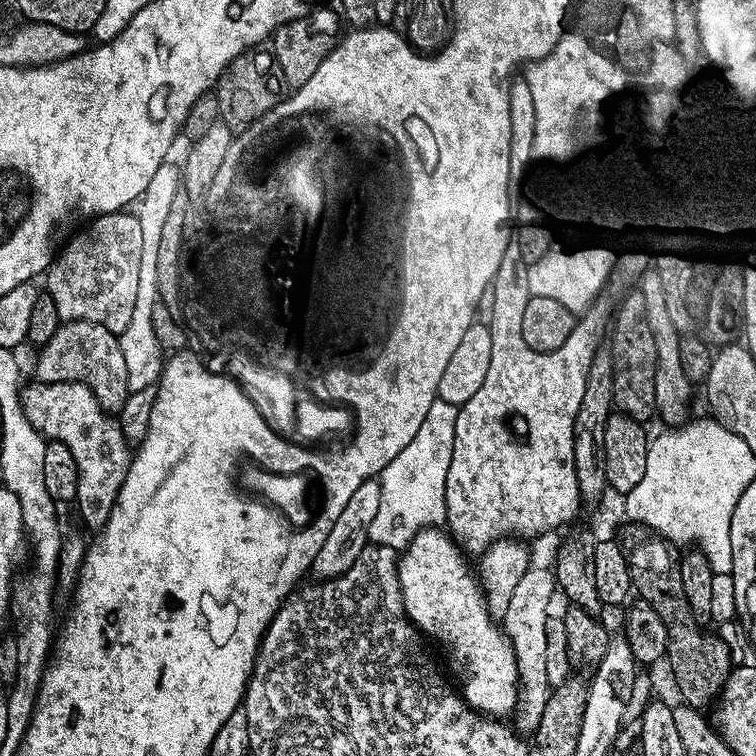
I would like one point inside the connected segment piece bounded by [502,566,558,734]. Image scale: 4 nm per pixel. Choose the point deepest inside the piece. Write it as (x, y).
(524, 624)

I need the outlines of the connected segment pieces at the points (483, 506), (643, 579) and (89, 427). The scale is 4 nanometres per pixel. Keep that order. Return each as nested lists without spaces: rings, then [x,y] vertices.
[[[515,242],[509,243],[506,254],[502,258],[502,266],[498,266],[498,274],[494,274],[492,283],[494,286],[494,316],[491,324],[492,337],[490,338],[490,370],[486,374],[486,382],[482,382],[478,394],[470,398],[470,402],[459,405],[454,422],[454,450],[450,458],[450,470],[446,470],[446,521],[447,531],[461,549],[468,554],[479,554],[492,545],[494,540],[505,538],[528,538],[524,536],[540,536],[551,528],[560,528],[568,524],[582,509],[580,490],[578,488],[578,474],[574,470],[574,422],[578,414],[578,406],[582,402],[582,393],[586,391],[586,374],[590,374],[590,362],[596,351],[605,343],[610,332],[610,308],[603,302],[597,303],[588,309],[588,332],[577,330],[566,338],[566,342],[558,350],[553,352],[535,352],[526,346],[522,338],[522,314],[526,310],[528,301],[528,273],[522,254]]]
[[[640,540],[633,548],[627,549],[628,565],[632,575],[632,586],[635,595],[654,606],[658,618],[666,622],[668,635],[668,655],[666,664],[672,667],[672,676],[676,679],[679,698],[685,705],[704,710],[707,704],[715,705],[720,699],[720,691],[731,675],[734,661],[728,644],[720,636],[700,629],[701,621],[694,614],[682,586],[680,565],[672,560],[673,549],[667,540]]]
[[[63,380],[61,384],[32,382],[22,392],[26,418],[35,426],[45,441],[57,440],[70,446],[70,454],[78,462],[78,490],[75,507],[80,507],[80,516],[92,527],[103,528],[114,510],[118,490],[132,465],[133,453],[128,452],[128,440],[115,420],[100,405],[98,398],[84,384]]]

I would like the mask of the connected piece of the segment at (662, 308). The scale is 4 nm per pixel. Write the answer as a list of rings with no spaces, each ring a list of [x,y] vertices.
[[[649,270],[639,277],[638,290],[646,301],[646,322],[650,322],[650,330],[656,343],[656,412],[668,426],[680,426],[689,419],[688,399],[694,391],[692,381],[686,378],[686,370],[682,370],[682,334],[670,319],[670,310],[666,310],[666,290],[659,271]]]

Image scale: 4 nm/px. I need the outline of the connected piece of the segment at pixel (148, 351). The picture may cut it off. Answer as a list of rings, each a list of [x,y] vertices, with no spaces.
[[[165,162],[158,166],[154,178],[150,178],[150,186],[146,186],[144,195],[138,201],[138,215],[142,222],[142,253],[138,270],[138,298],[134,312],[130,318],[130,326],[119,333],[120,349],[126,360],[126,382],[129,393],[144,392],[159,381],[160,371],[164,369],[166,353],[158,346],[158,337],[154,334],[154,321],[151,319],[154,306],[159,301],[157,290],[158,250],[163,244],[162,230],[166,214],[169,213],[170,202],[174,192],[182,186],[182,168],[179,163]]]

